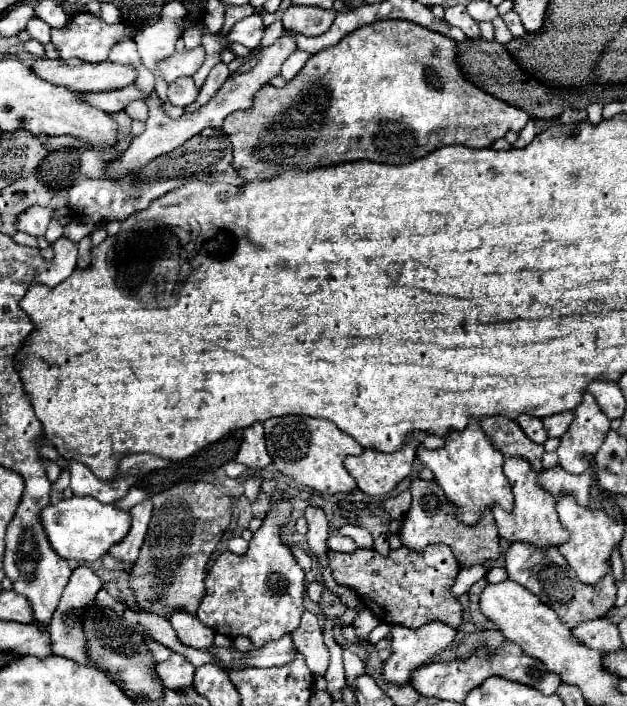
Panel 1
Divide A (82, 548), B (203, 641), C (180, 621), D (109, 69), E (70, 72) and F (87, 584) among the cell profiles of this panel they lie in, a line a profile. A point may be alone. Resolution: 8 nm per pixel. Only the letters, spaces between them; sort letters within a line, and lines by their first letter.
A
B C
D E
F

